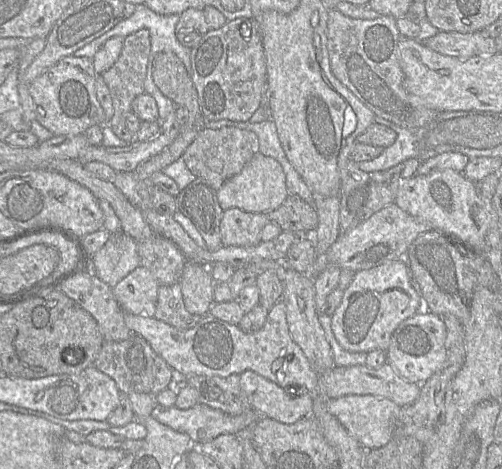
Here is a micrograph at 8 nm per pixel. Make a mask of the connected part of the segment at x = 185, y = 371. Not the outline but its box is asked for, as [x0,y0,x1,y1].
[125,300,420,408]

